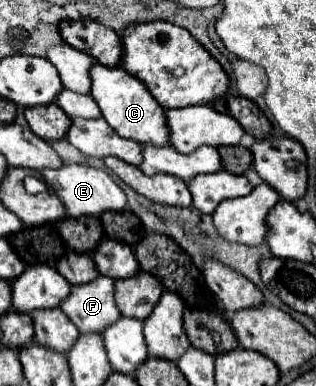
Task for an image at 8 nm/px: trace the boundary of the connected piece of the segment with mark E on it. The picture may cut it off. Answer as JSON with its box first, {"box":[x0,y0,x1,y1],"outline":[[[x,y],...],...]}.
{"box":[40,164,126,218],"outline":[[[64,164],[56,170],[40,170],[44,182],[54,188],[56,196],[62,200],[66,214],[72,218],[78,216],[100,216],[106,210],[124,210],[126,208],[126,194],[122,192],[122,188],[110,178],[110,174],[106,174],[104,170],[92,168],[92,166],[84,166],[84,164]]]}

